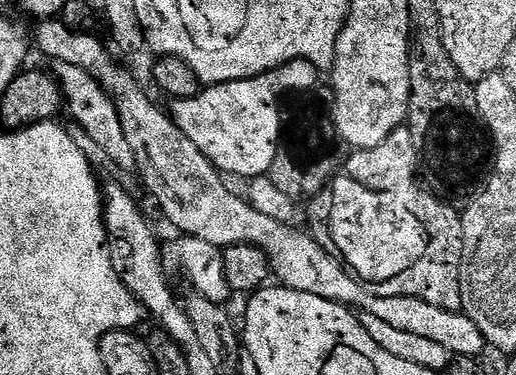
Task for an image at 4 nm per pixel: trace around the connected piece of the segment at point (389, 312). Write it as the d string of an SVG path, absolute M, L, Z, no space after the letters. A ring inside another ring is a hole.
M57 18L46 19L42 24L45 25L38 30L37 40L35 36L36 47L38 44L42 54L50 56L53 62L80 66L83 70L87 70L87 74L91 74L91 78L95 78L101 83L103 90L115 102L117 117L123 126L123 132L127 134L127 142L130 143L133 151L136 171L141 171L141 178L145 182L146 190L157 199L162 214L183 235L189 236L190 241L211 242L211 246L222 250L240 244L250 244L263 250L265 255L269 257L272 271L275 276L281 279L278 281L284 287L299 290L303 294L315 294L315 298L327 298L331 302L344 304L353 310L375 314L375 318L389 323L392 327L416 334L422 338L428 338L431 342L437 343L438 346L443 346L443 350L447 350L454 357L472 356L477 358L480 357L481 351L486 351L485 335L481 333L479 326L475 326L475 322L471 322L471 318L465 315L464 311L443 310L439 306L431 306L431 302L423 302L419 298L411 298L410 296L387 298L386 296L371 294L334 256L327 254L327 250L323 250L321 243L308 231L300 232L297 226L293 224L275 222L275 218L267 218L267 214L259 214L259 210L255 210L255 206L251 206L244 195L236 196L225 185L226 177L218 172L217 167L205 157L203 150L199 150L199 146L195 146L195 142L191 142L191 138L187 138L187 134L183 134L183 130L179 130L179 126L175 126L172 115L166 109L164 112L163 109L157 108L156 102L148 96L147 93L149 92L135 80L124 63L116 64L113 61L114 53L112 51L109 53L96 40L98 38L96 35L79 34L67 30L67 26L63 26L60 19Z

